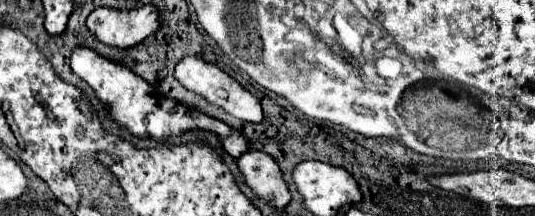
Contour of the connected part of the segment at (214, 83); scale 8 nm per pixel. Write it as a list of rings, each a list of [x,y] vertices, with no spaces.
[[[184,57],[182,61],[178,61],[176,69],[174,69],[174,77],[192,93],[198,93],[200,97],[204,97],[208,103],[224,109],[226,113],[234,115],[240,121],[246,123],[260,123],[262,121],[262,107],[258,103],[258,99],[248,93],[240,83],[236,83],[232,77],[228,77],[224,71],[220,71],[214,63],[208,63],[200,57]]]

